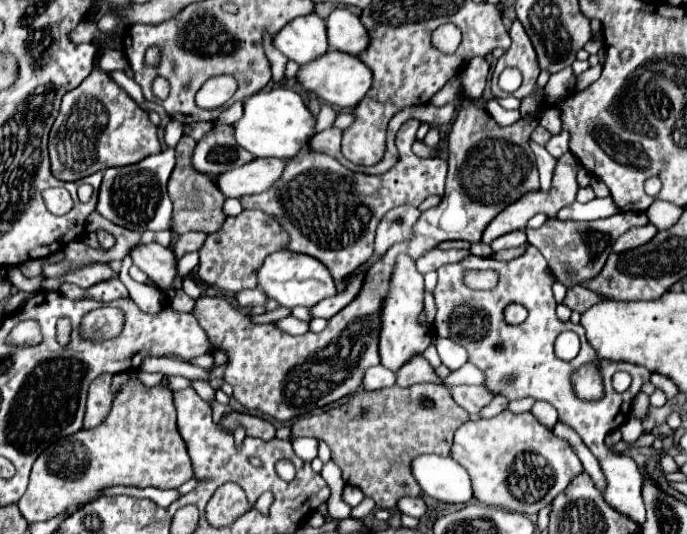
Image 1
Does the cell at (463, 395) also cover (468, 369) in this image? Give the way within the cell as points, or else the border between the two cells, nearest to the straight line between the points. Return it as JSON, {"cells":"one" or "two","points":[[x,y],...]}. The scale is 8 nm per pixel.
{"cells":"two","points":[[448,389],[451,388],[451,386],[485,385]]}

